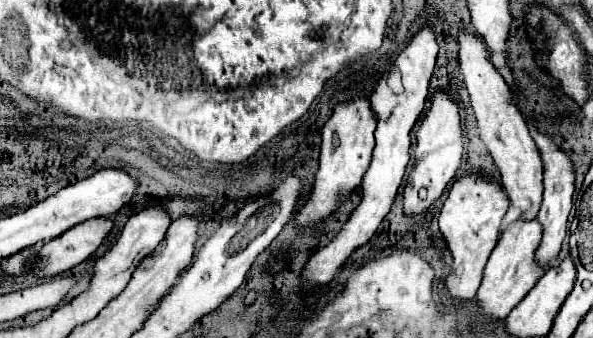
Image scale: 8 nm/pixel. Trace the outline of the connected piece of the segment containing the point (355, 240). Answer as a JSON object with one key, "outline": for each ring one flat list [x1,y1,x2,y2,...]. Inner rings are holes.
{"outline":[[426,23,406,43,406,47,396,57,396,61,386,65,384,73,376,81,372,97,370,97,372,109,378,113,378,127,376,127,376,133,374,133,376,135,376,147,374,147,372,163,370,163,364,179,362,179,362,193,364,193,362,203,352,211,352,215,344,223,342,231,326,247,318,249,314,253,314,257,306,263,306,269,304,269,306,279,310,279,318,285,324,285,324,283,332,281,338,267,348,259,348,255,356,247,360,247,360,245,364,245,372,239,380,221,390,211,390,205,396,197,396,191,402,183,402,177,404,177,404,171,406,171,406,165,408,165,408,159,410,159,408,157,410,129,414,127,414,123,418,121,418,117,424,109,424,101,428,97,428,85,430,85,430,79,432,79,436,55,438,55,438,39,436,39,434,27,430,23]]}

